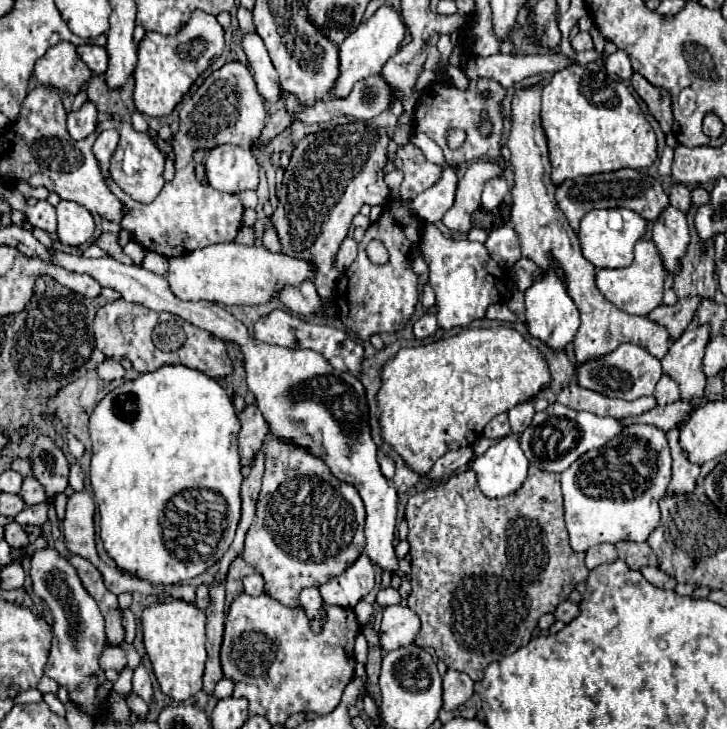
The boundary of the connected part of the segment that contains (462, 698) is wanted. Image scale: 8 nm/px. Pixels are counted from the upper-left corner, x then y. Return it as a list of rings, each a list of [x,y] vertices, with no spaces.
[[[448,669],[442,679],[442,685],[444,685],[444,709],[446,711],[454,711],[456,707],[464,705],[474,693],[474,681],[466,673],[460,673],[460,671]]]

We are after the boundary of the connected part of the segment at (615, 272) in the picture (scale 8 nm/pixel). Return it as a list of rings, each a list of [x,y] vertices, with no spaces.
[[[640,239],[634,247],[634,261],[624,269],[600,269],[596,273],[596,285],[602,295],[614,303],[618,309],[628,311],[632,315],[648,315],[662,303],[662,287],[666,279],[666,269],[662,257],[654,245],[654,241]]]

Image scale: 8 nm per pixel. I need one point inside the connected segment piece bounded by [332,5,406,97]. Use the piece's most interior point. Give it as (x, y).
(364, 52)

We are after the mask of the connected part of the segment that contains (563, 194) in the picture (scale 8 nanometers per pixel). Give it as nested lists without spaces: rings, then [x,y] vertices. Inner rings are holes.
[[[620,169],[620,171],[612,171],[612,173],[598,173],[598,175],[590,175],[590,177],[568,179],[566,183],[558,185],[556,203],[564,211],[572,229],[576,231],[580,219],[594,209],[614,209],[614,207],[620,209],[620,207],[624,207],[624,209],[636,211],[646,221],[656,221],[660,211],[670,201],[668,201],[668,195],[664,193],[660,181],[656,181],[648,173],[634,171],[634,169]]]

